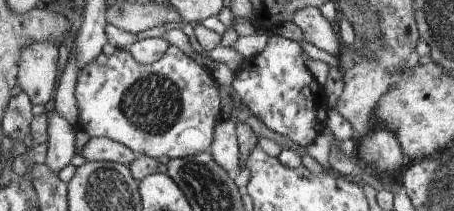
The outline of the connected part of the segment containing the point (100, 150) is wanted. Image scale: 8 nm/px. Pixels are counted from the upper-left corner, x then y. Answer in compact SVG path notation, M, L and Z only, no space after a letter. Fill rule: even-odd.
M92 137L84 145L81 155L87 162L117 162L126 166L138 156L122 143L104 137Z

